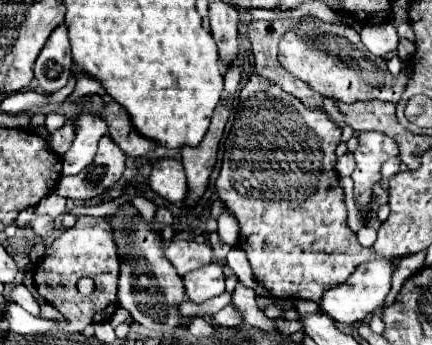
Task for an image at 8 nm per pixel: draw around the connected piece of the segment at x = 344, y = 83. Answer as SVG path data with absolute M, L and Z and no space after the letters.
M320 20L302 22L296 30L286 32L280 40L278 62L318 94L344 104L354 104L360 100L382 100L396 104L408 82L404 72L392 76L386 68L386 60L370 54L356 30L346 28L344 24L336 26Z

